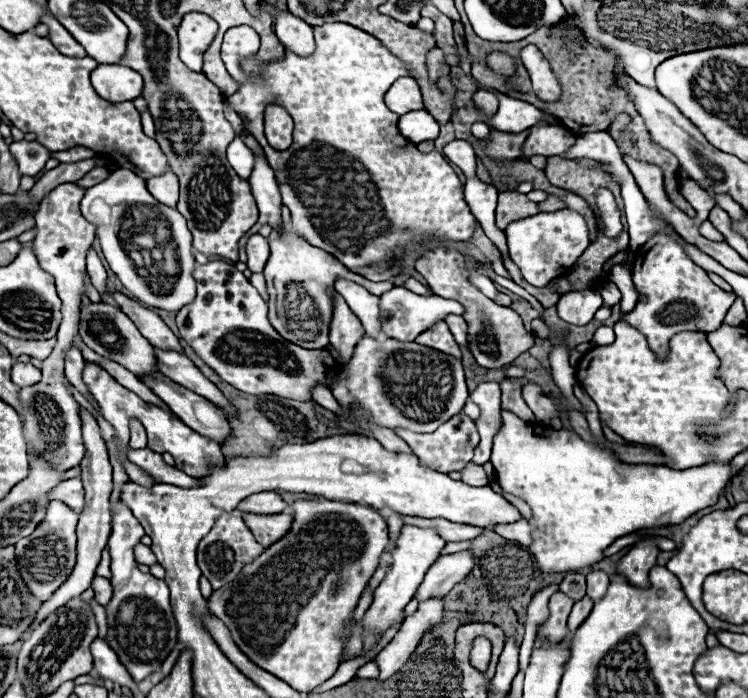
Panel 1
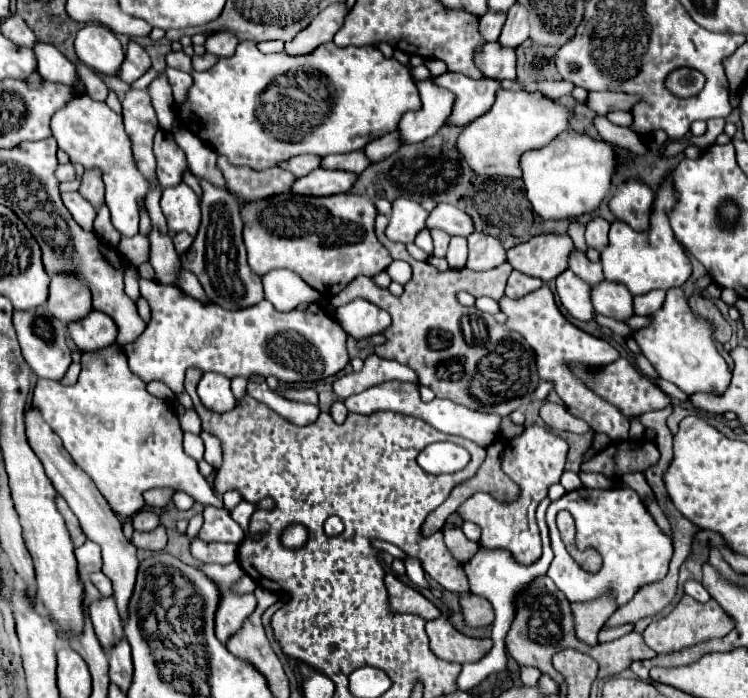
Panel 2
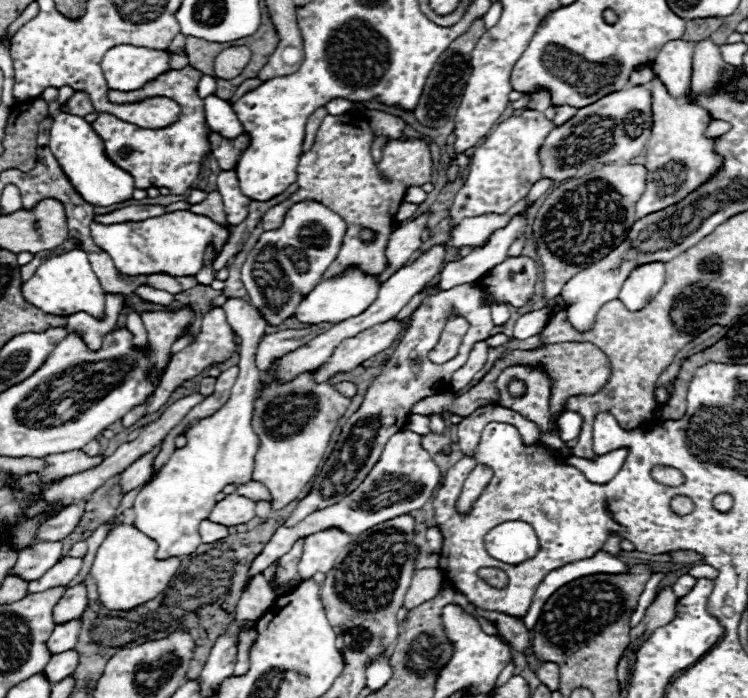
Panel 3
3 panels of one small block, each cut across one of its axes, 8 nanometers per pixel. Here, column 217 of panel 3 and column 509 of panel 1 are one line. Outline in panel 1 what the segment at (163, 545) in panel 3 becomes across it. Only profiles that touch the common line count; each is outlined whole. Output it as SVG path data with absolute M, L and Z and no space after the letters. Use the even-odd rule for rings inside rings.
M506 410L502 412L502 428L494 436L490 462L502 494L512 494L524 500L532 510L532 518L528 520L532 528L532 544L528 550L544 574L578 572L594 566L604 560L604 550L616 538L636 530L682 524L692 514L716 504L718 496L722 496L730 484L730 464L704 464L692 470L670 470L668 466L656 464L626 464L614 450L596 442L586 442L572 430L548 430L546 438L538 432L538 426L528 424Z

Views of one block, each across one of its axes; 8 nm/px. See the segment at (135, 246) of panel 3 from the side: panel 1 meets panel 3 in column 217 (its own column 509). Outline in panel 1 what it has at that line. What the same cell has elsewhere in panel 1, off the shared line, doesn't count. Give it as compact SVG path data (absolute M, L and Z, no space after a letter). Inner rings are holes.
M562 208L556 212L540 212L537 215L513 221L506 228L506 238L508 238L510 258L520 268L522 276L534 286L544 286L548 284L548 280L556 276L564 276L568 268L572 268L572 264L580 258L580 254L590 244L584 218L568 208Z

